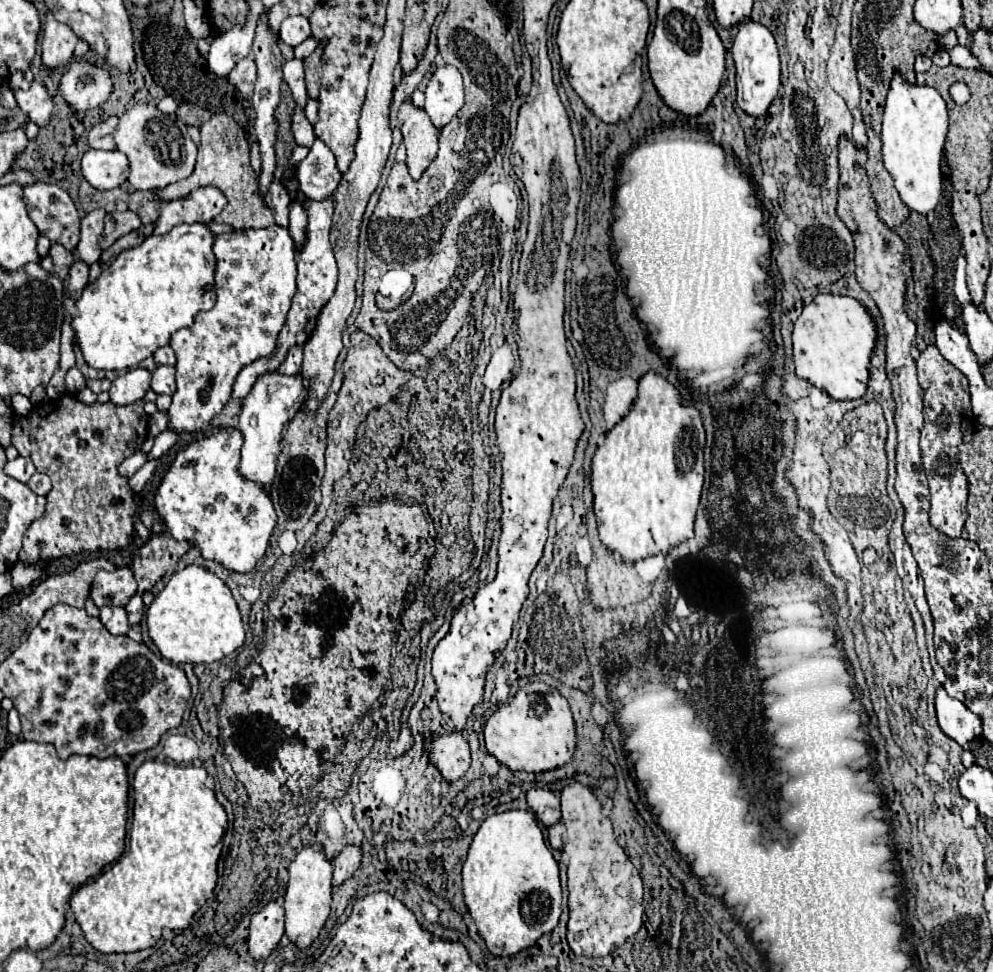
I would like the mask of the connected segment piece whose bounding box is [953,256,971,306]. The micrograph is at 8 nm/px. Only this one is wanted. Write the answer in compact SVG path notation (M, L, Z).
M963 256L955 264L955 288L953 290L955 290L955 296L961 302L961 306L963 306L963 302L969 302L971 296L969 296L969 290L965 284L965 258Z

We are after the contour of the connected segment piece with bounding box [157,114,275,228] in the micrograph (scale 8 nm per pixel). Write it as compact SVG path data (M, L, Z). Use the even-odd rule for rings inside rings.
M213 114L211 120L201 126L201 146L195 172L189 178L167 186L163 192L157 192L157 198L183 198L199 186L217 186L229 200L223 212L215 218L217 224L229 224L233 228L267 228L275 224L271 210L267 210L267 206L257 194L257 176L249 164L249 142L245 130L227 114Z

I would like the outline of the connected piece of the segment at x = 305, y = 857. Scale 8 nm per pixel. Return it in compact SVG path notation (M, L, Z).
M319 846L303 848L289 866L289 882L285 894L285 936L293 946L305 950L319 936L331 908L331 878L333 864L325 858Z

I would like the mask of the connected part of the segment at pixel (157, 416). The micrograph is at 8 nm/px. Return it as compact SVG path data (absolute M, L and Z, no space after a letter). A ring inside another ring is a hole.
M155 412L155 414L149 418L149 426L147 426L149 436L155 438L155 436L159 436L165 428L167 428L167 414L165 414L165 412Z

